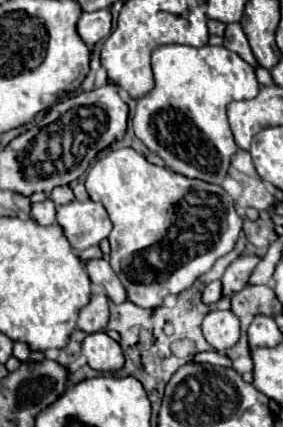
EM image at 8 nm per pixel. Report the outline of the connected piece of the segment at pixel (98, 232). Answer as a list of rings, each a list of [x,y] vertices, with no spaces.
[[[73,200],[57,208],[57,222],[63,226],[71,246],[81,252],[93,244],[99,244],[109,236],[113,224],[107,216],[105,206],[93,200]]]

